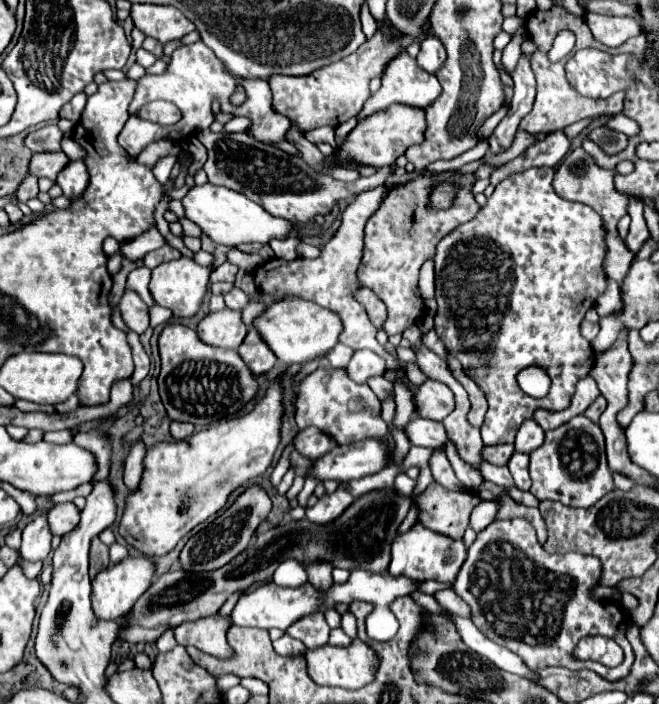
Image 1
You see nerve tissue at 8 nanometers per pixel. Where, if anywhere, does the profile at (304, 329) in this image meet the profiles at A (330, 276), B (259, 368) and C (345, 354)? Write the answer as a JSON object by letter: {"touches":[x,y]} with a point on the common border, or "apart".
{"A":{"touches":[320,306]},"B":{"touches":[267,344]},"C":{"touches":[329,351]}}

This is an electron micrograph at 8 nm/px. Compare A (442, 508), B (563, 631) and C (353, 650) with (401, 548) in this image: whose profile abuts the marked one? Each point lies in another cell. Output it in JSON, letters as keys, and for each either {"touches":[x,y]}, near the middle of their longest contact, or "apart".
{"A":{"touches":[438,531]},"B":{"touches":[460,566]},"C":"apart"}

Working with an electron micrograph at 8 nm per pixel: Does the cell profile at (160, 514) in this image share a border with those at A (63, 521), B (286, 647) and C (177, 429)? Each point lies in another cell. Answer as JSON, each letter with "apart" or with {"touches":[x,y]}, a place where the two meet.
{"A":"apart","B":"apart","C":{"touches":[186,437]}}

